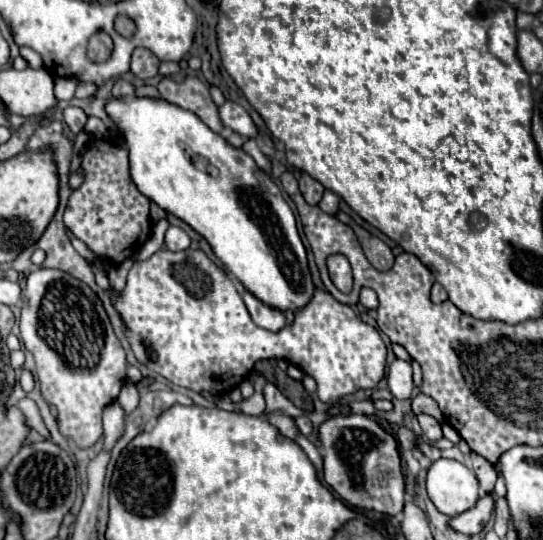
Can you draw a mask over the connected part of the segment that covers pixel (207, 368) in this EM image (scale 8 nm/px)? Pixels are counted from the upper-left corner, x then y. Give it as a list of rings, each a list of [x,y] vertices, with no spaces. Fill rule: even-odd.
[[[160,249],[150,259],[132,265],[126,287],[122,291],[106,289],[106,293],[124,323],[124,335],[136,359],[148,369],[166,377],[170,383],[192,389],[196,393],[208,391],[212,395],[224,395],[232,391],[252,373],[258,359],[284,359],[299,366],[318,383],[316,395],[324,403],[332,403],[338,397],[350,395],[358,389],[376,387],[384,377],[386,345],[380,339],[380,333],[374,327],[362,323],[348,305],[336,301],[330,293],[316,289],[314,301],[310,301],[302,313],[294,315],[292,325],[286,325],[282,333],[266,333],[266,329],[258,329],[254,325],[242,297],[226,273],[202,251],[186,249],[172,253],[168,249]],[[148,351],[154,351],[156,359],[150,359]]]

